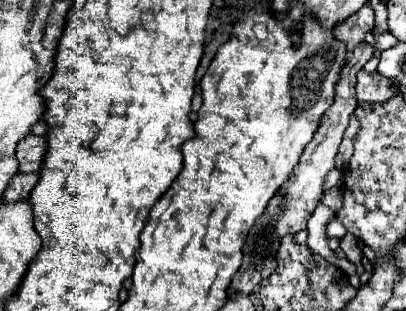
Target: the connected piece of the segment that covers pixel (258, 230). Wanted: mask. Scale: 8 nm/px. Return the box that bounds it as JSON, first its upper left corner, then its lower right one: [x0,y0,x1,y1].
[232,45,372,295]

